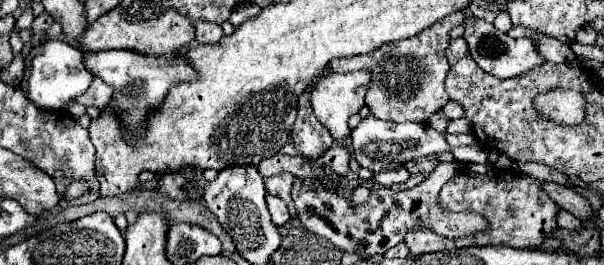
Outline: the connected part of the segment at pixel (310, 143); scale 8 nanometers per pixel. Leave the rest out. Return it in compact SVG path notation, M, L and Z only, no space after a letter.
M324 68L320 76L316 76L308 88L298 96L298 116L296 122L292 126L292 142L294 148L298 150L300 156L304 156L310 162L316 162L334 142L334 138L330 136L330 132L326 132L326 128L322 128L322 124L316 120L314 112L312 112L312 104L310 104L310 92L312 88L316 88L316 84L326 78L328 74L332 74L330 68Z

